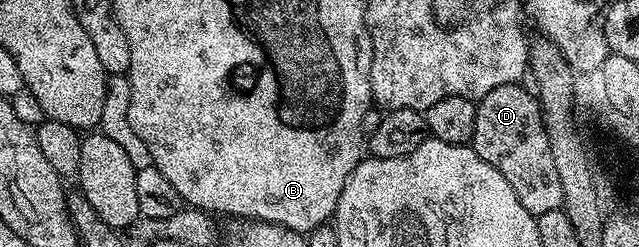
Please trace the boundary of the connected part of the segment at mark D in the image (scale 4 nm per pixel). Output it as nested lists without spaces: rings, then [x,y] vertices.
[[[520,83],[498,85],[498,89],[490,89],[490,93],[476,103],[474,137],[470,144],[482,161],[494,165],[494,169],[510,181],[510,189],[514,189],[518,201],[522,201],[525,209],[535,216],[559,211],[564,206],[562,185],[556,183],[548,164],[541,125],[540,102],[531,90],[528,92]]]

